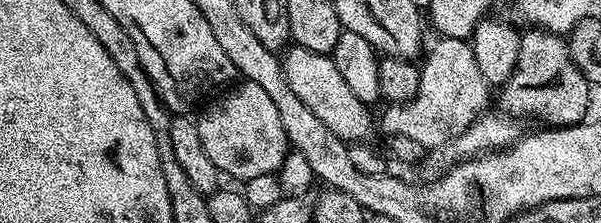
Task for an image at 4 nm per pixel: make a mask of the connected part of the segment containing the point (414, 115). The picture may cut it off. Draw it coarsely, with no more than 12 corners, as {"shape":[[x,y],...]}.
{"shape":[[470,41],[429,45],[411,100],[387,103],[380,128],[424,150],[487,111],[491,85]]}

